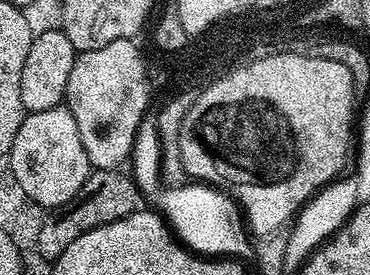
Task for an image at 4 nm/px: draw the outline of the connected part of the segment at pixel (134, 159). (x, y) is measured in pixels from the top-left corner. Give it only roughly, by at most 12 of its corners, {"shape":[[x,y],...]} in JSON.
{"shape":[[157,111],[136,131],[130,172],[175,235],[204,256],[253,255],[241,211],[205,184],[160,179]]}

